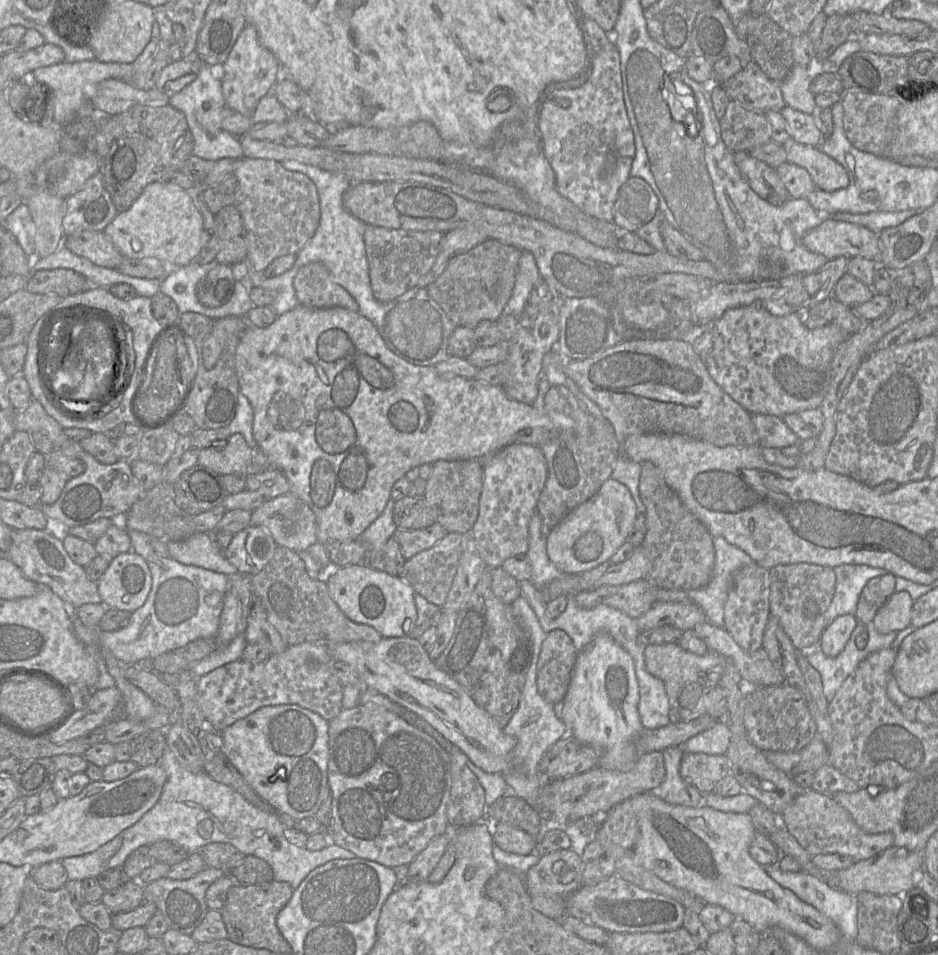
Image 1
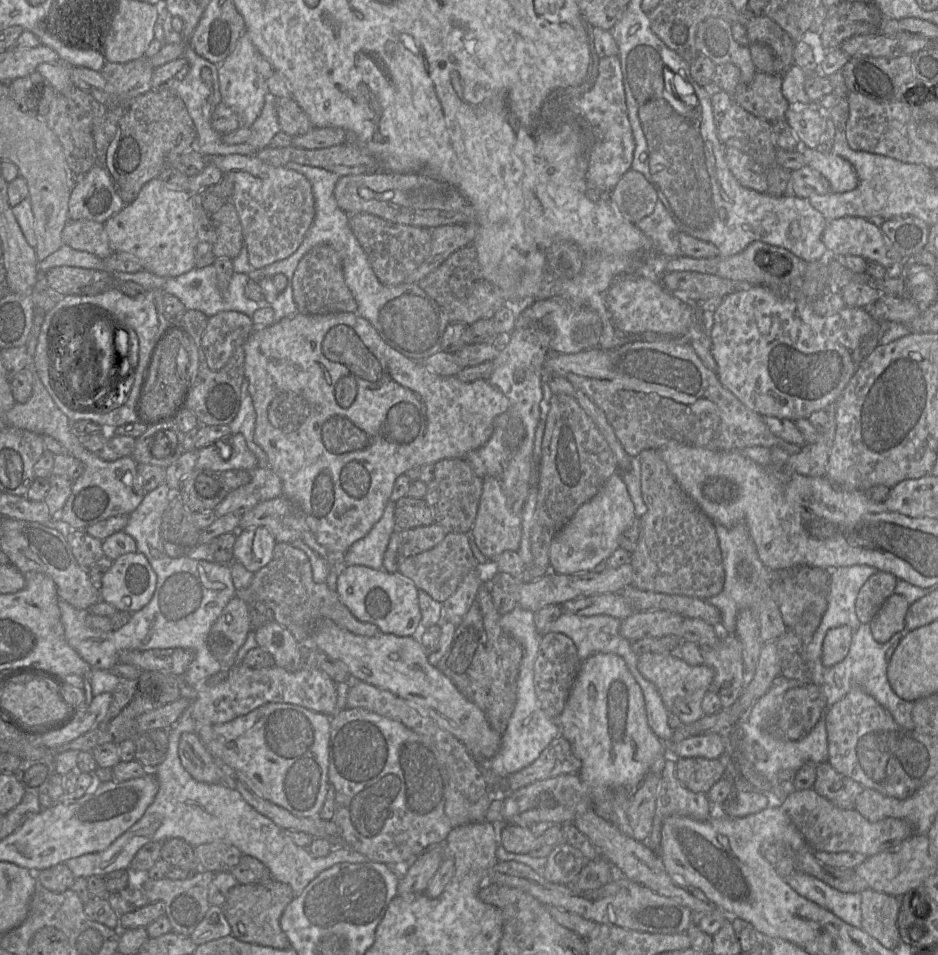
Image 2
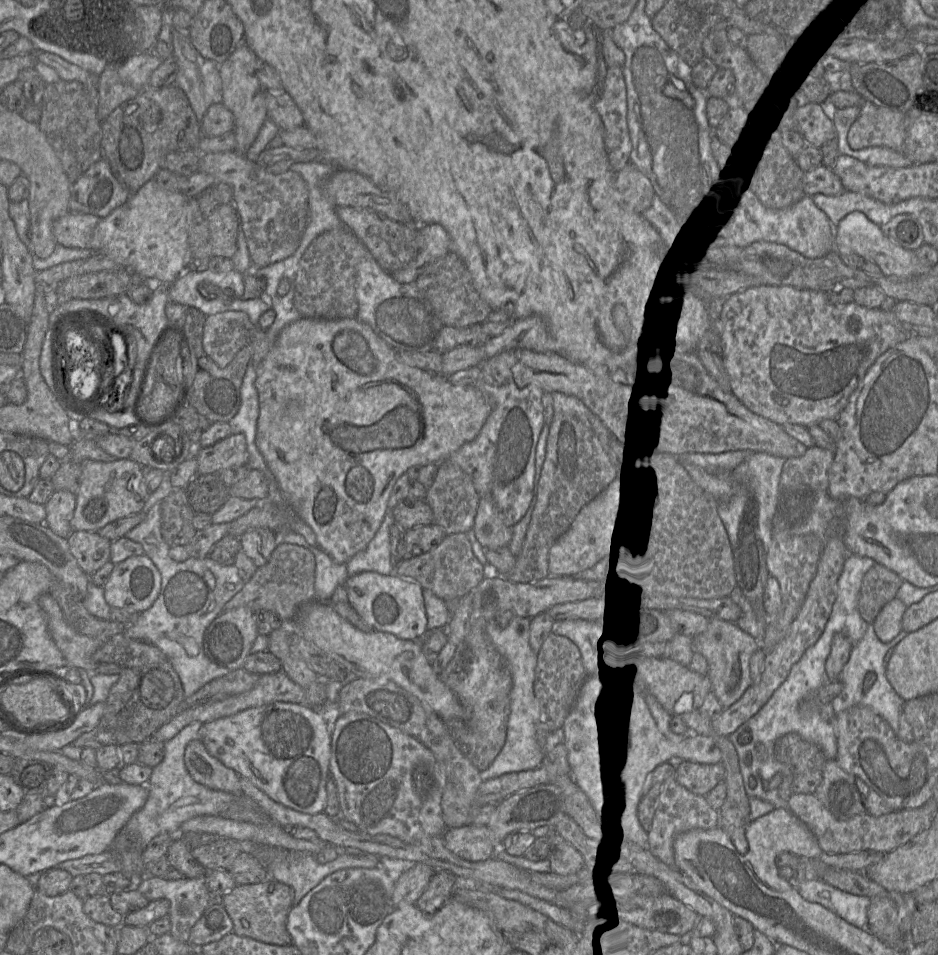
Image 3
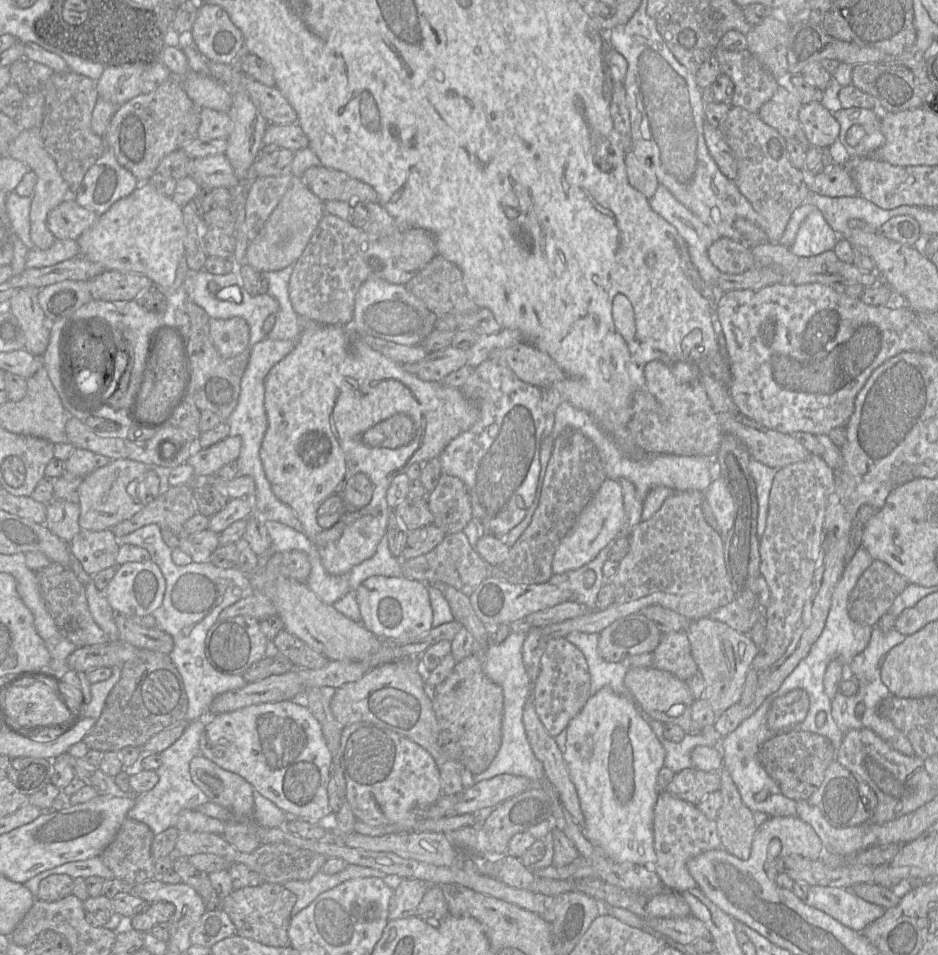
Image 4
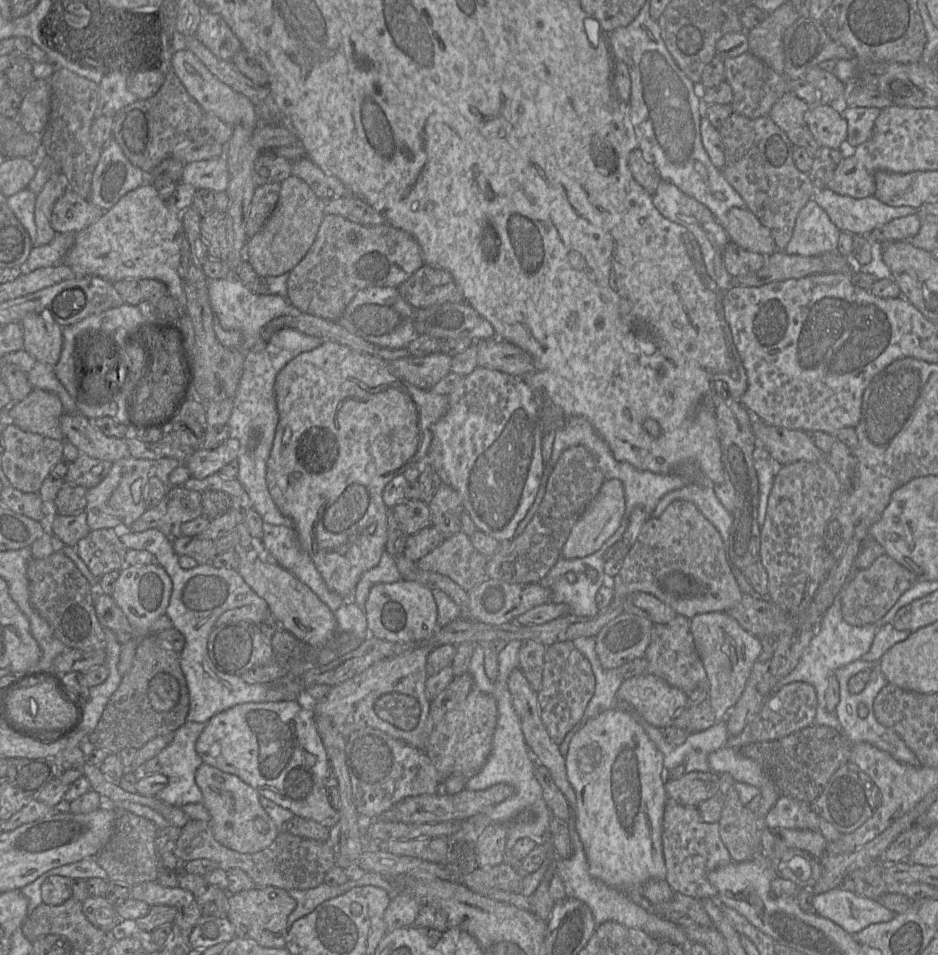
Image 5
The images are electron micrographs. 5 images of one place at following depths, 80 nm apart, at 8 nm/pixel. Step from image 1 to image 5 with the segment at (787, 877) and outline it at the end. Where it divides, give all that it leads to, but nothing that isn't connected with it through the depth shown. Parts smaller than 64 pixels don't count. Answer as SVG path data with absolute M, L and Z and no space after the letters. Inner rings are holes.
M841 887L813 895L812 905L816 914L833 921L852 935L871 924L888 922L895 916L894 912L876 899L866 898Z

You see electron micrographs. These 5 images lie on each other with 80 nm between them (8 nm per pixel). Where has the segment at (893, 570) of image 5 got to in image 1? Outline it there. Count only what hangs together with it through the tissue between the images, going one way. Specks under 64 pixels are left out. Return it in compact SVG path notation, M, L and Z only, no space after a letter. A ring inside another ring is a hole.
M887 573L870 579L863 587L855 612L859 623L869 623L874 620L878 610L895 592L896 576Z

